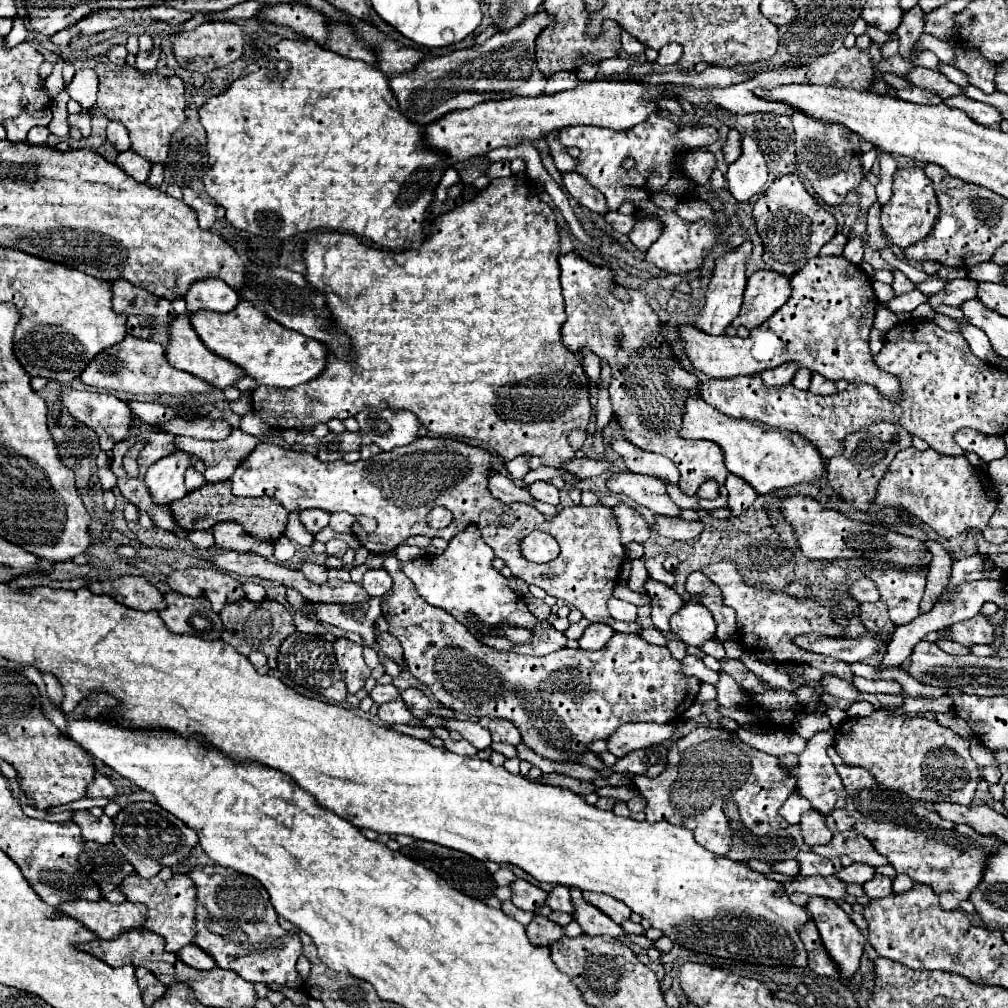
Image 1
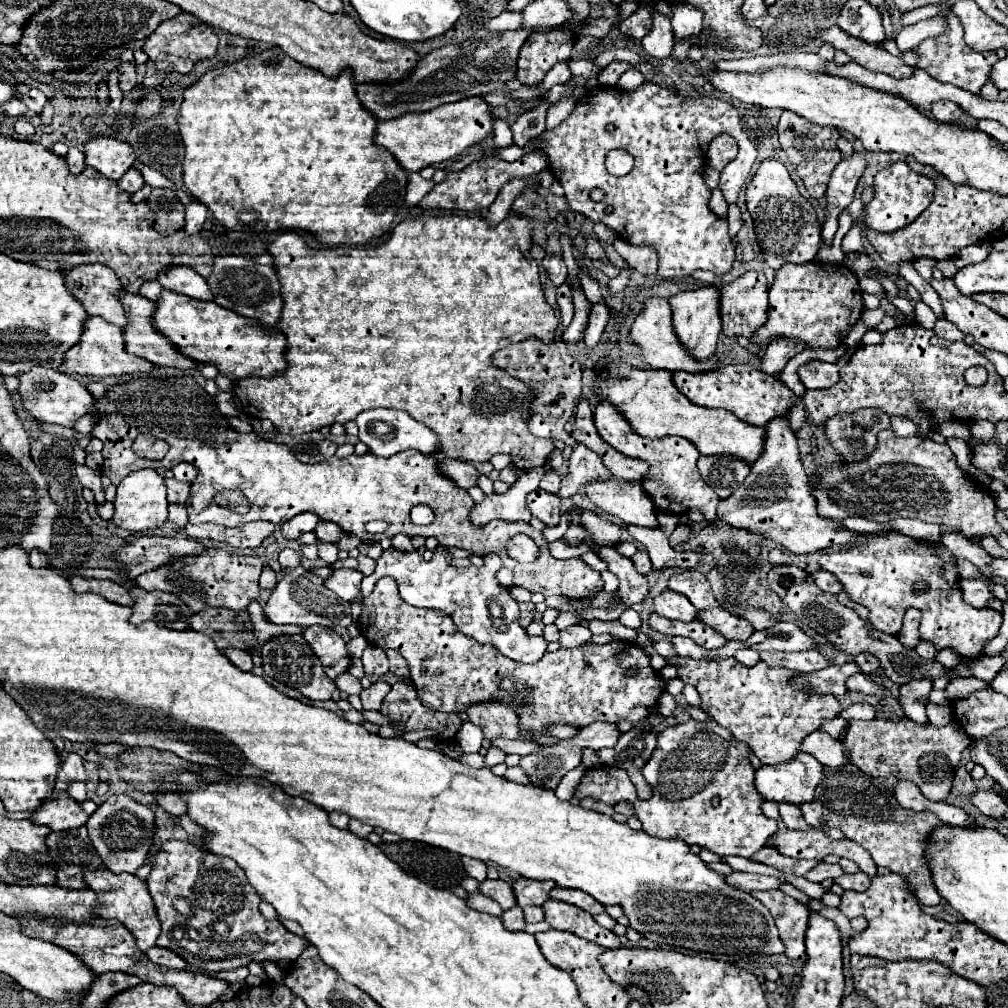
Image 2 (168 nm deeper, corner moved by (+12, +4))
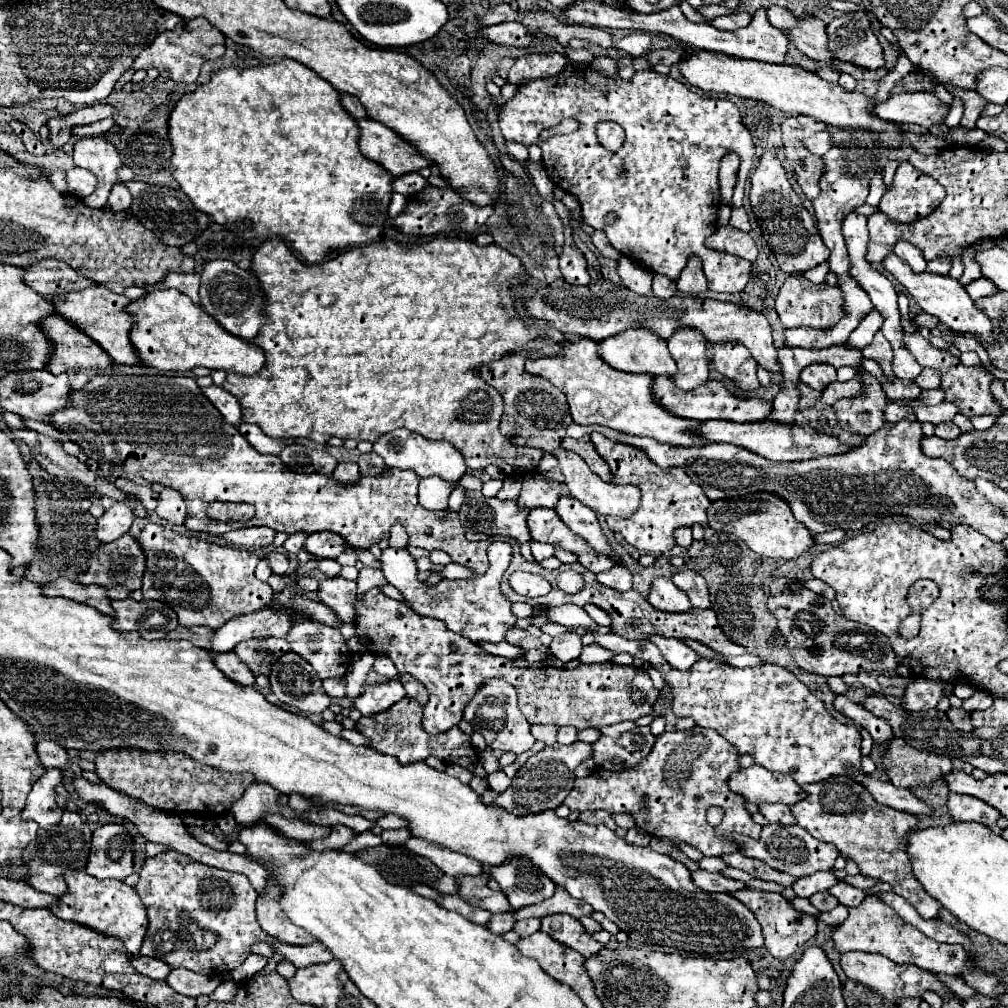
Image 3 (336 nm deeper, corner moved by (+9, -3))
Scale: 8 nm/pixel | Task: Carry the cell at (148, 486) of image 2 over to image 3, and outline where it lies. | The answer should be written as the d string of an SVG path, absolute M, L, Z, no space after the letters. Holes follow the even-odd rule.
M133 497L135 509L131 511L131 507L127 507L125 503L113 503L111 509L107 509L99 519L97 519L97 527L95 527L95 539L101 543L111 543L115 539L119 539L121 535L125 535L133 523L135 517L147 517L145 507L141 505L141 501L137 501Z

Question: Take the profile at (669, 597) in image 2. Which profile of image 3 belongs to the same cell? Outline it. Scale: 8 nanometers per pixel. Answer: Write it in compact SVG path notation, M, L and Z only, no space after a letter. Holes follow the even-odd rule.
M655 577L647 595L649 603L659 607L661 611L689 611L691 601L679 587L673 585L671 579L667 577Z

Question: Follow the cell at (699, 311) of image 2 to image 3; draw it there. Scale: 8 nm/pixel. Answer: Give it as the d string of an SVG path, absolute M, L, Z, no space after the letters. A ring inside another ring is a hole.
M677 331L669 341L669 353L677 363L677 373L669 379L681 391L693 391L703 385L709 377L709 359L707 359L707 341L699 331Z

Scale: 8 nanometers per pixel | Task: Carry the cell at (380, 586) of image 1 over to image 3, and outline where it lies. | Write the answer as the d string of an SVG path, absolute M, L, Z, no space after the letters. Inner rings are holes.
M333 577L325 579L319 583L317 589L319 601L327 605L329 609L335 611L339 623L353 623L355 619L355 597L357 597L357 583L343 579L343 577Z

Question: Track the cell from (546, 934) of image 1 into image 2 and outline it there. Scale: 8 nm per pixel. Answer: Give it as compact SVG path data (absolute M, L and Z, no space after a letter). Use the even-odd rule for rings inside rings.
M514 906L514 908L506 910L506 912L502 914L502 920L504 920L504 926L506 926L508 930L512 930L512 932L524 930L524 926L526 926L524 912L522 912L522 908L520 908L520 906Z

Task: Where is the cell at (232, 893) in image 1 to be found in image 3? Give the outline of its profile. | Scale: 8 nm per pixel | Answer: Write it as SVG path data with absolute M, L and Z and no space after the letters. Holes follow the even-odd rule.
M167 851L147 859L133 889L141 897L149 919L139 955L161 959L171 969L183 967L201 975L229 973L247 959L249 947L257 939L267 941L273 951L285 955L285 959L297 969L333 959L331 951L319 941L307 947L283 943L277 945L277 941L271 941L267 935L263 935L255 919L257 893L249 879L239 873L207 867L183 853Z

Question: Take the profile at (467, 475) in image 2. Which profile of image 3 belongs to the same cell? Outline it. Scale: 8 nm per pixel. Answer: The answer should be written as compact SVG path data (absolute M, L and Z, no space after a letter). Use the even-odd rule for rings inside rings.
M439 477L421 479L419 481L419 503L431 511L445 509L449 493L453 491L453 485L455 483L443 483L443 479Z

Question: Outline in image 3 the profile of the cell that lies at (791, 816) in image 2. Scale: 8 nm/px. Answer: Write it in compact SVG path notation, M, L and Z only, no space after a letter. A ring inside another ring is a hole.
M763 803L759 805L759 813L769 821L769 823L781 823L781 825L795 825L795 817L791 815L791 809L783 803Z

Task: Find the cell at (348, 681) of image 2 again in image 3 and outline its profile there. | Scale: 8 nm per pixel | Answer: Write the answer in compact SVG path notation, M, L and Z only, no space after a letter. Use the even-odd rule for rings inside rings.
M325 679L325 681L323 681L323 691L325 691L329 697L343 699L343 697L345 697L345 679Z

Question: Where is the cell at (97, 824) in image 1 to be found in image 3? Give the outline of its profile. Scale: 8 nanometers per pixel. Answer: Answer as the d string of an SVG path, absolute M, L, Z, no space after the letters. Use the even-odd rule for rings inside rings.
M49 767L41 779L36 781L27 797L27 803L21 811L23 819L33 819L39 823L41 829L49 829L51 825L59 823L63 809L55 805L57 795L55 787L62 782L62 771L57 767Z

